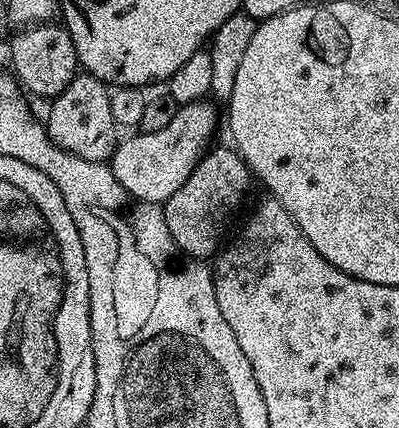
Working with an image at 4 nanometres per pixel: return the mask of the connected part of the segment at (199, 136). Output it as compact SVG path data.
M210 101L183 103L165 129L157 133L134 133L131 139L123 138L115 146L108 162L116 181L124 185L131 197L139 199L141 203L165 205L168 197L172 197L172 193L176 193L176 189L188 181L192 169L196 169L211 146L210 138L218 127L218 111L213 105Z

